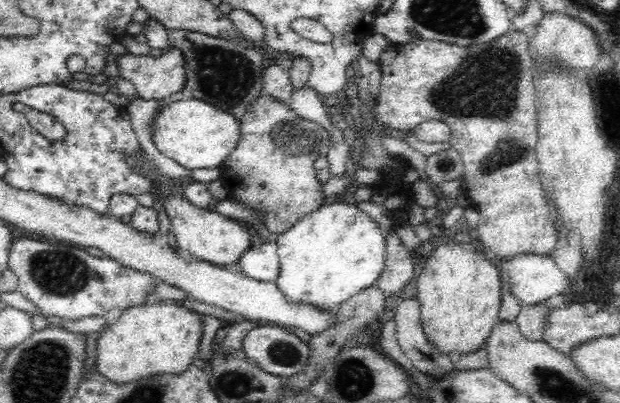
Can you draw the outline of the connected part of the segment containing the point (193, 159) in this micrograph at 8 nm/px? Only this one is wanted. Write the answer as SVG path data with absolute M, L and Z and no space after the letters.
M182 97L164 104L149 124L156 150L162 156L191 170L221 168L222 163L235 149L239 138L238 119L192 97Z

